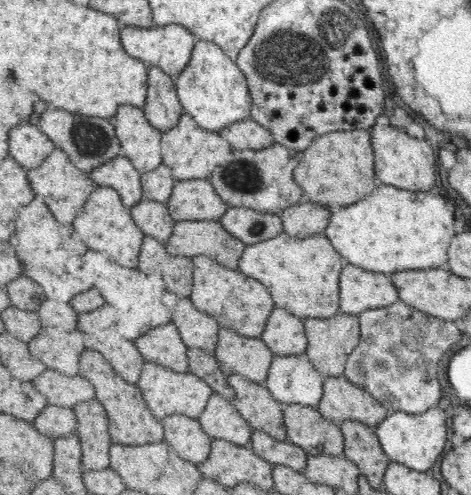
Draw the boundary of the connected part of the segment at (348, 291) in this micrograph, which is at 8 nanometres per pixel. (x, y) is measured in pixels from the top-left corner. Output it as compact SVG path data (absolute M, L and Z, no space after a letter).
M344 262L340 273L340 312L358 315L368 308L384 308L399 302L392 279Z

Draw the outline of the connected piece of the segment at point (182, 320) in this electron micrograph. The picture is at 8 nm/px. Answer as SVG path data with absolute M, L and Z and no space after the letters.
M182 296L176 298L171 314L171 322L187 347L215 350L220 326L214 317L197 309L189 297Z

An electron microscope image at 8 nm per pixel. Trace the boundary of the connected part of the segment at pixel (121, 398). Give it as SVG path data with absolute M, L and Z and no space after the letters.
M85 348L79 357L79 374L88 379L95 388L95 398L102 403L109 418L109 434L112 442L124 445L144 445L165 441L164 425L150 412L142 398L140 387L122 379L97 350Z

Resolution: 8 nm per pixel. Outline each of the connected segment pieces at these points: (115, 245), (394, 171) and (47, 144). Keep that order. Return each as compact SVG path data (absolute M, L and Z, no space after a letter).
M98 185L84 202L83 210L74 220L76 232L86 242L90 250L102 250L110 258L114 258L117 264L126 268L138 269L138 256L145 234L142 229L133 222L129 207L125 207L120 195L114 188Z
M374 124L370 132L370 143L374 151L374 172L379 184L390 185L407 191L429 192L436 184L439 161L436 150L428 140L414 138L397 126Z
M22 123L8 132L8 156L25 169L40 166L57 146L36 125Z

